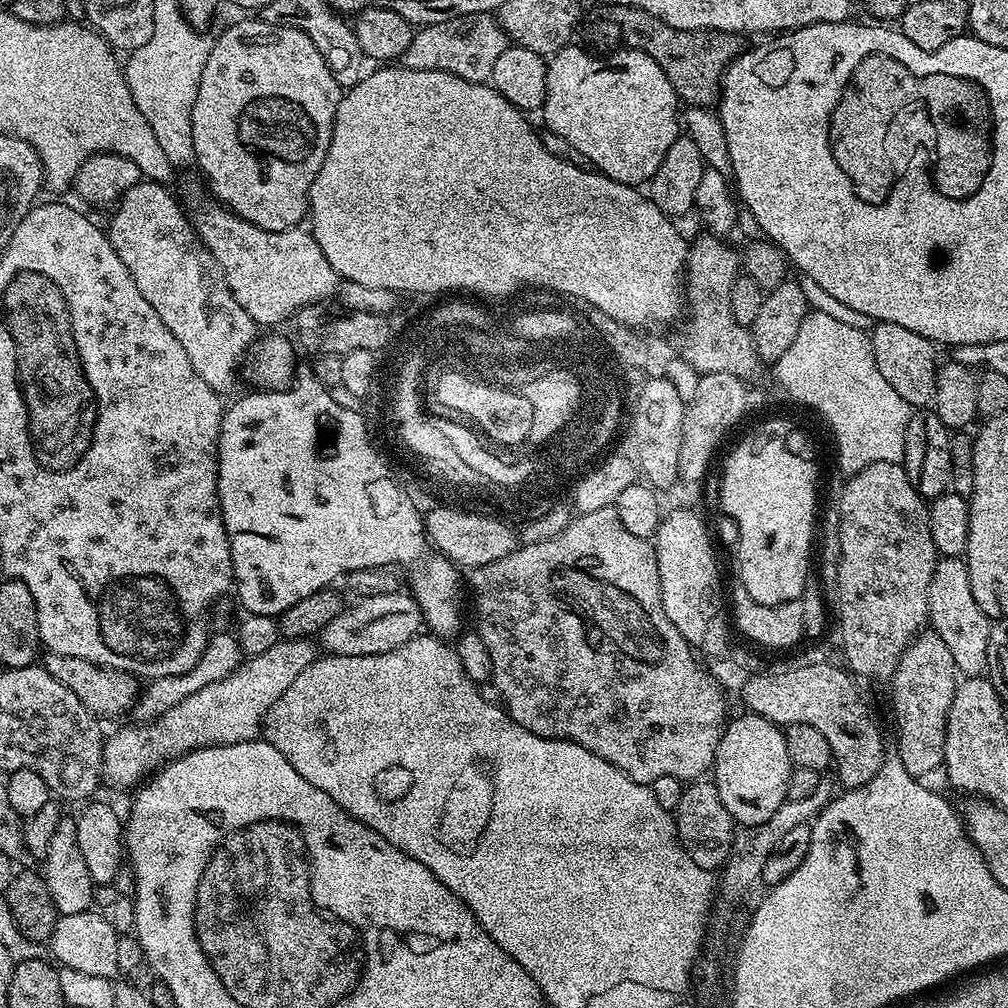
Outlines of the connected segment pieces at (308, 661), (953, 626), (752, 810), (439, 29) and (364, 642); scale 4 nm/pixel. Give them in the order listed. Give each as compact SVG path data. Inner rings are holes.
M282 638L277 644L270 646L266 654L245 659L245 664L234 669L229 676L214 678L209 684L202 686L202 690L190 694L190 698L179 700L151 724L124 728L117 736L109 735L103 741L100 766L103 783L108 783L112 788L132 790L149 774L165 767L168 761L177 756L185 756L196 748L257 739L265 720L269 719L274 702L278 702L282 694L286 694L290 682L294 682L294 678L298 678L298 674L302 674L302 670L306 670L306 666L310 666L317 658L318 644L315 639Z
M946 556L936 561L934 576L930 578L928 591L928 624L931 631L946 642L950 654L954 654L957 673L965 677L983 677L988 666L988 643L992 624L990 617L974 602L970 590L968 565L961 557Z
M743 715L737 720L729 719L724 733L720 735L720 744L716 747L714 783L722 798L722 806L726 806L726 810L732 815L733 821L737 825L749 828L766 822L766 818L770 818L770 814L774 814L774 810L784 807L789 799L788 779L794 765L786 750L785 729L781 725L774 724L771 720L761 716Z
M475 12L465 16L446 18L437 24L425 24L413 31L410 46L402 57L405 68L414 70L438 70L452 72L458 78L466 78L475 84L491 81L492 67L498 58L510 47L508 35L500 28L499 19L490 12Z
M407 591L366 596L352 603L320 631L319 647L329 656L386 654L421 635L422 604Z

